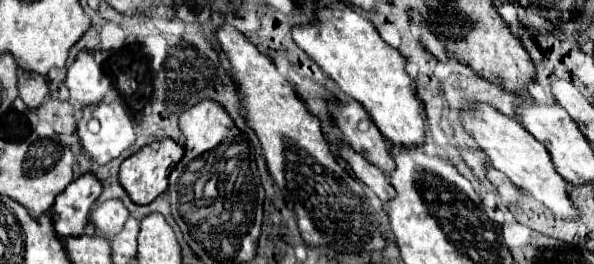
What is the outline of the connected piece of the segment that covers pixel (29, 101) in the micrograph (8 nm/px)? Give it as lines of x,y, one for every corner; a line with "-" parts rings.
21,71
19,81
17,81
17,91
19,91
19,97
23,99
23,103
29,109
37,109
49,95
47,79

